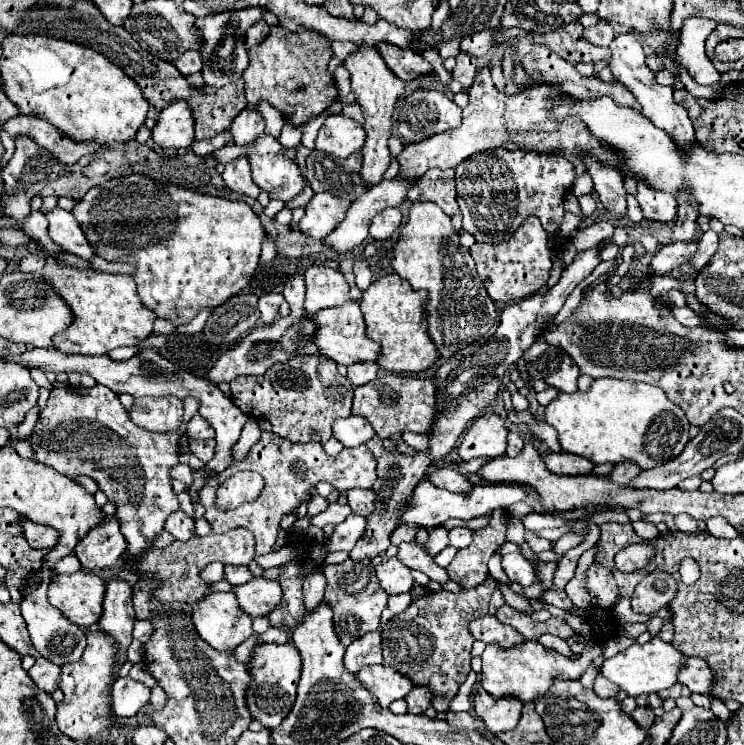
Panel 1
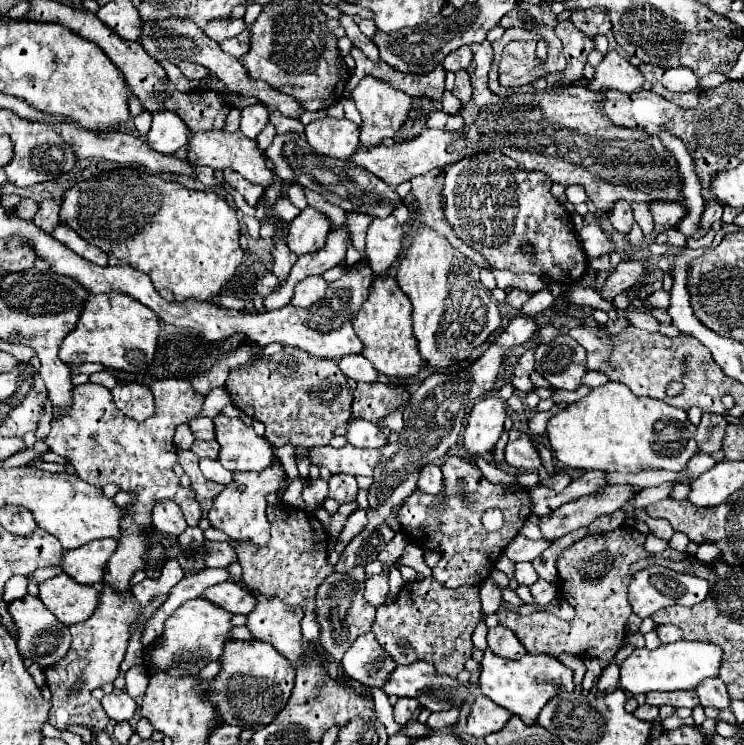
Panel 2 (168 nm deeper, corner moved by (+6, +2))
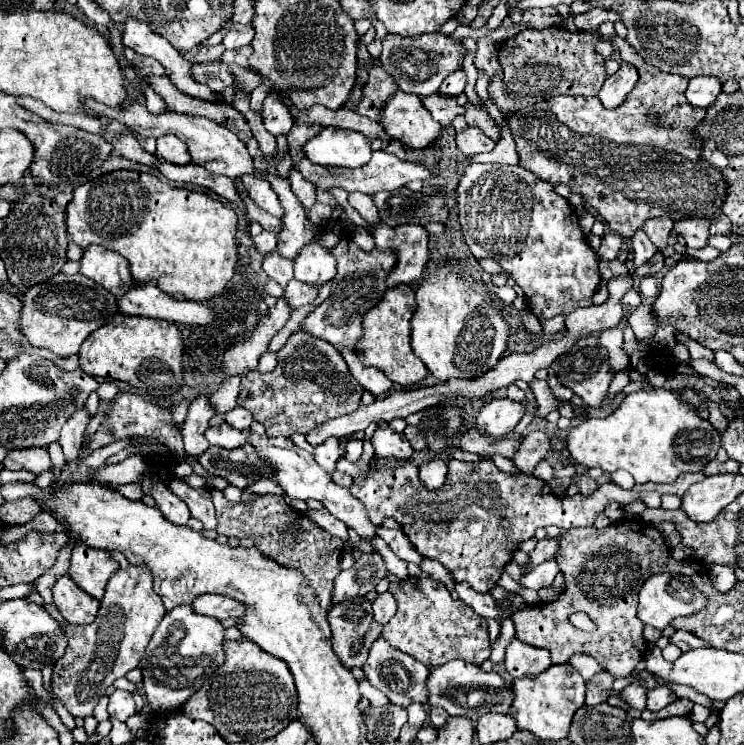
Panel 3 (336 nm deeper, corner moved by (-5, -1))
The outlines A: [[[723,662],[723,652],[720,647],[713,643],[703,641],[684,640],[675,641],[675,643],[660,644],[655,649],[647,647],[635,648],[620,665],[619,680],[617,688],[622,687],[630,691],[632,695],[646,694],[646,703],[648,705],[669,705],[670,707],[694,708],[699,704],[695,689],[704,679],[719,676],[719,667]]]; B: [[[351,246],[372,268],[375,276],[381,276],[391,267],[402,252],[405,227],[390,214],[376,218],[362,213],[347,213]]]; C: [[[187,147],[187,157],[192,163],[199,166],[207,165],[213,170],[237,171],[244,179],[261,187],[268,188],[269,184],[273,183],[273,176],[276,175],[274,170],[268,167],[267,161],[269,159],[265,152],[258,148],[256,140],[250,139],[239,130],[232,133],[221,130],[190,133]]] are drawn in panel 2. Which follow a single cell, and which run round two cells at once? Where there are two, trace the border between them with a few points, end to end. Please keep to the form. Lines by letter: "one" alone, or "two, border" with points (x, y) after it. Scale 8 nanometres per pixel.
A: two, border (694, 690), (650, 691), (646, 694)
B: two, border (373, 217), (369, 222), (364, 237), (364, 256)
C: one

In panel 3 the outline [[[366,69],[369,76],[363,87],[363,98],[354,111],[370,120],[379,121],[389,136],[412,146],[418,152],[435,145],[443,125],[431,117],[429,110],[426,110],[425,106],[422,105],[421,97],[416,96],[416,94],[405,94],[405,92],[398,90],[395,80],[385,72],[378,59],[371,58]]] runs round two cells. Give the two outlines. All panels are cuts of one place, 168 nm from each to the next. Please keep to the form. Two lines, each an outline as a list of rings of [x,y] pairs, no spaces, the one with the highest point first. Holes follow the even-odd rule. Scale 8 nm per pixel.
[[[371,58],[366,69],[369,76],[363,87],[363,98],[354,111],[370,120],[378,121],[384,103],[388,98],[391,98],[391,95],[395,95],[398,86],[393,77],[385,72],[378,59]]]
[[[401,90],[386,100],[378,121],[389,136],[418,152],[435,145],[443,128],[422,105],[421,97]]]

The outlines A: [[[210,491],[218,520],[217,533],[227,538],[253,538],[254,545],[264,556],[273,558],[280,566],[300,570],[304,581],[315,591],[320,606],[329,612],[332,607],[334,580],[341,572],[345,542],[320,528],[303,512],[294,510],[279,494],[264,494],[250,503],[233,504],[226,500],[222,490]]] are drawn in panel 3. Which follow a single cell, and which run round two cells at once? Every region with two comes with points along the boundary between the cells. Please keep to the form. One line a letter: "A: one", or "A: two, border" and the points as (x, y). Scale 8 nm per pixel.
A: one

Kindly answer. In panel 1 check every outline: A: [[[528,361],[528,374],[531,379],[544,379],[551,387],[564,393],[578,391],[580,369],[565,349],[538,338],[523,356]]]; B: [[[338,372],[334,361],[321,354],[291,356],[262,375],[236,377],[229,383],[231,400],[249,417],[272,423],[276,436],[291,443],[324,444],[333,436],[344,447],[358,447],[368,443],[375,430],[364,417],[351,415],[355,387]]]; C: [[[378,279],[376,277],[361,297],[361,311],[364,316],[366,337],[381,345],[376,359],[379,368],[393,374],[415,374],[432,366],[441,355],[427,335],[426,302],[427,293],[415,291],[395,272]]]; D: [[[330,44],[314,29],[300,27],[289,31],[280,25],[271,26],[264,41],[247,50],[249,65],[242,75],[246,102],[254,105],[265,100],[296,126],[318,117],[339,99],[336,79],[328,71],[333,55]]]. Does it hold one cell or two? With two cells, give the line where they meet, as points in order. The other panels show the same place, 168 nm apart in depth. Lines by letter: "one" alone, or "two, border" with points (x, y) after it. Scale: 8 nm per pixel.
A: one
B: two, border (350, 413), (348, 416), (338, 419), (332, 425), (333, 435)
C: one
D: one

